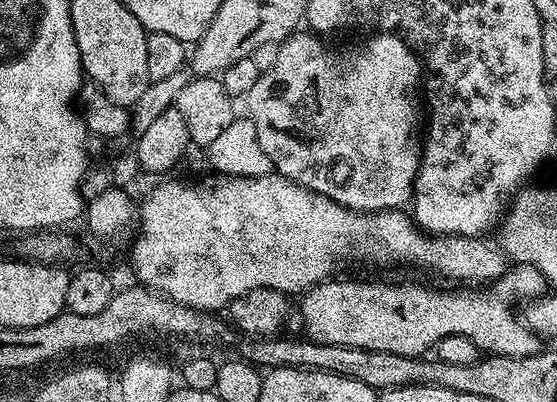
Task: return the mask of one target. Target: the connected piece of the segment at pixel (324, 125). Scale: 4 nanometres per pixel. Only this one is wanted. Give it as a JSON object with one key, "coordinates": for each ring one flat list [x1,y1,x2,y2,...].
{"coordinates":[[294,32,292,37,285,38,279,44,279,56,275,58,272,67,261,74,261,78,251,87,247,98,249,104,248,116,253,119,261,149,269,157,272,168,299,186,303,186,335,203,360,213,378,213,384,209,401,209,410,204,413,196,413,180,421,166,421,151,423,148,423,97,417,92,423,89,423,66,416,53,406,45,395,33,374,32,366,41,358,45,345,45,336,49,333,45,324,45,320,36,312,32]]}

